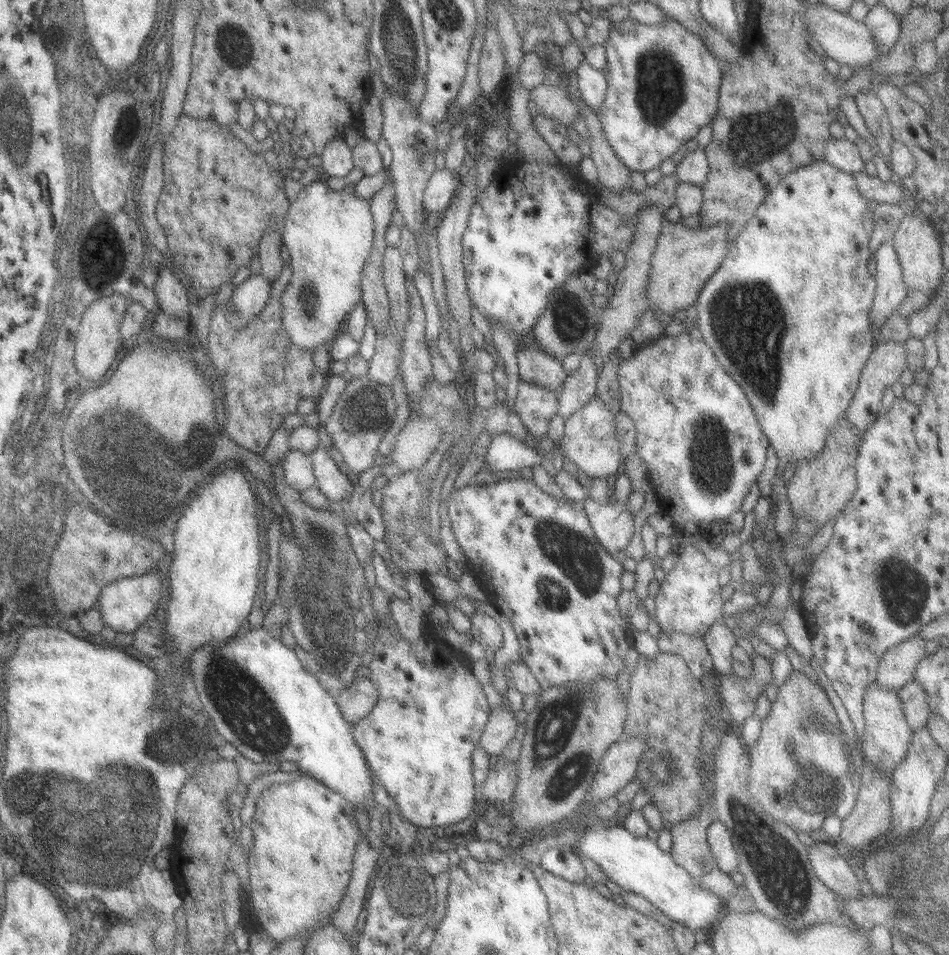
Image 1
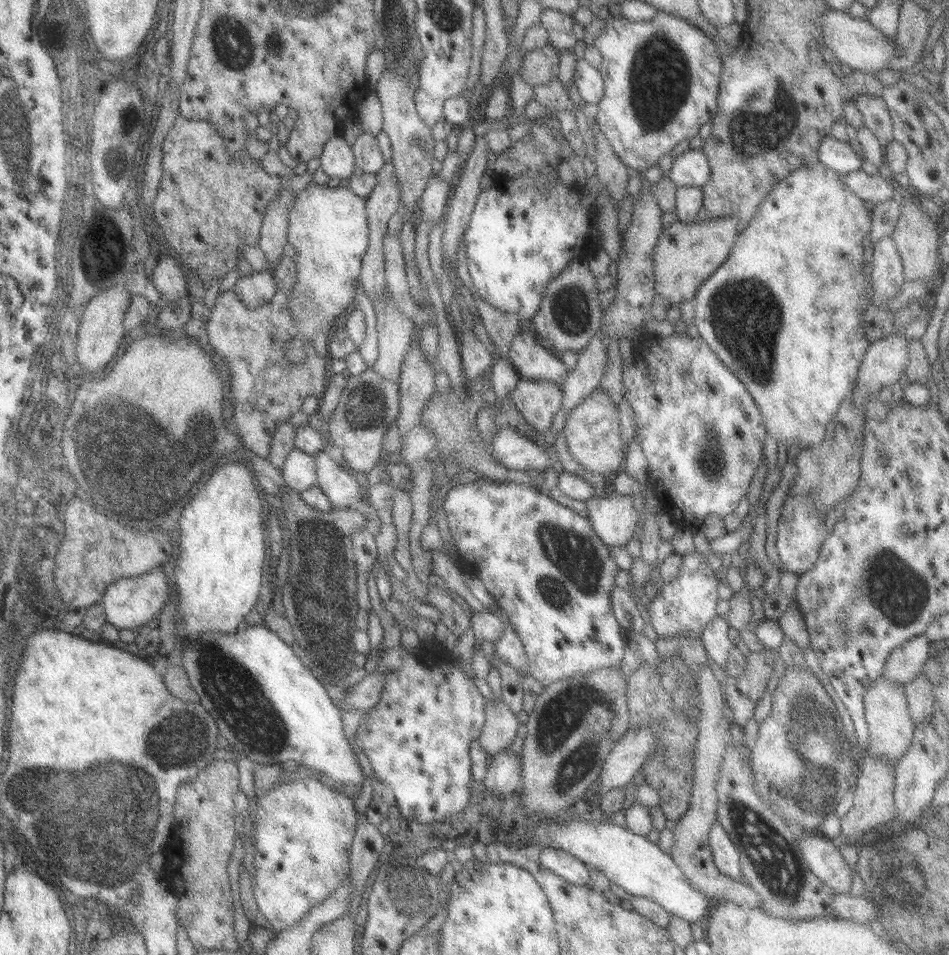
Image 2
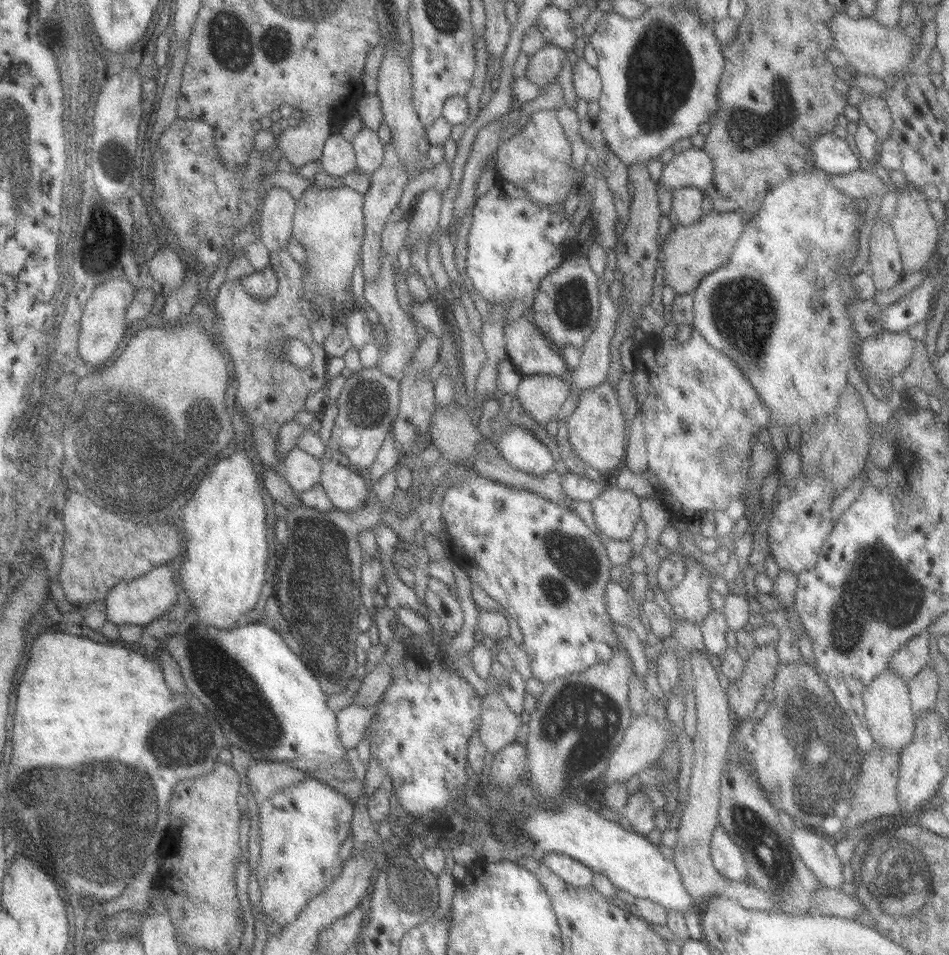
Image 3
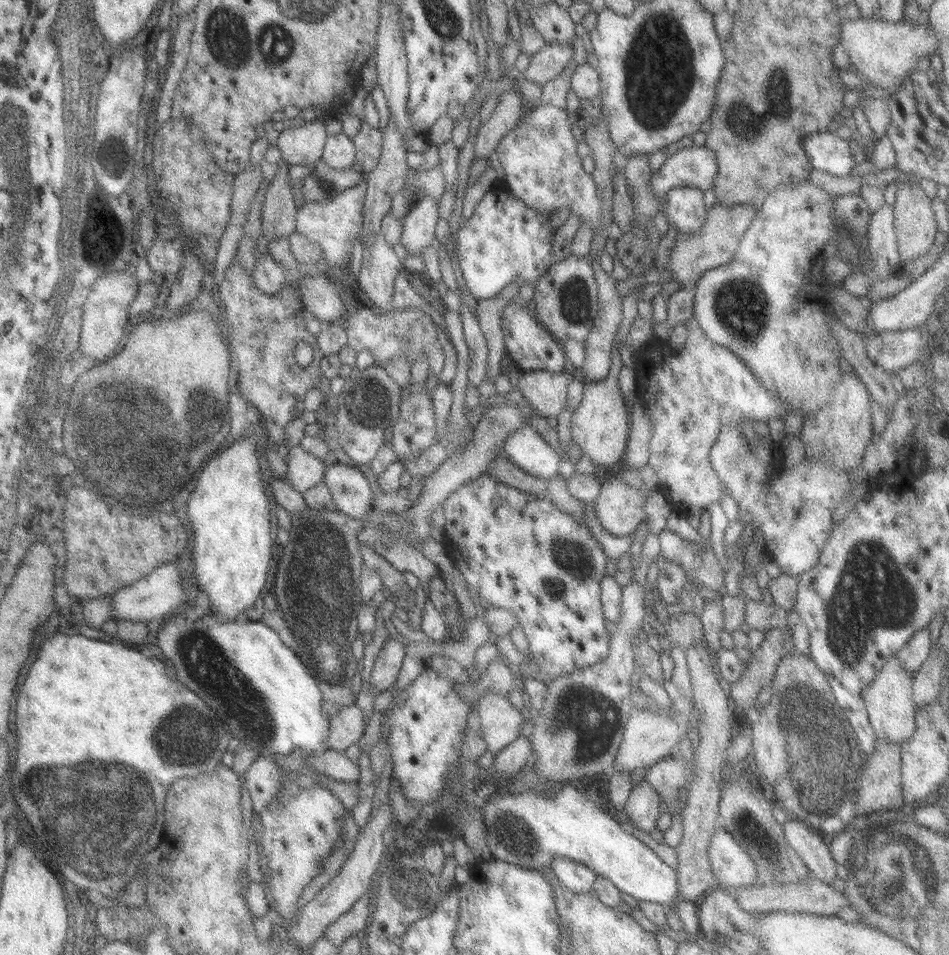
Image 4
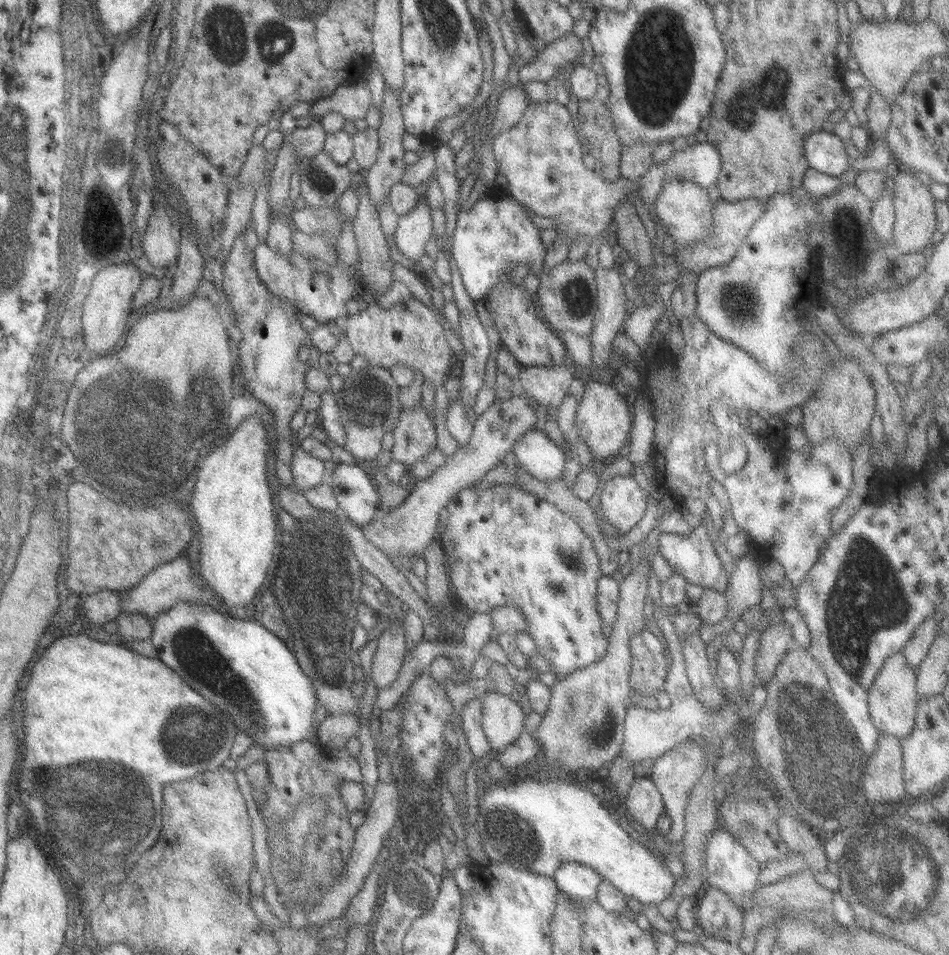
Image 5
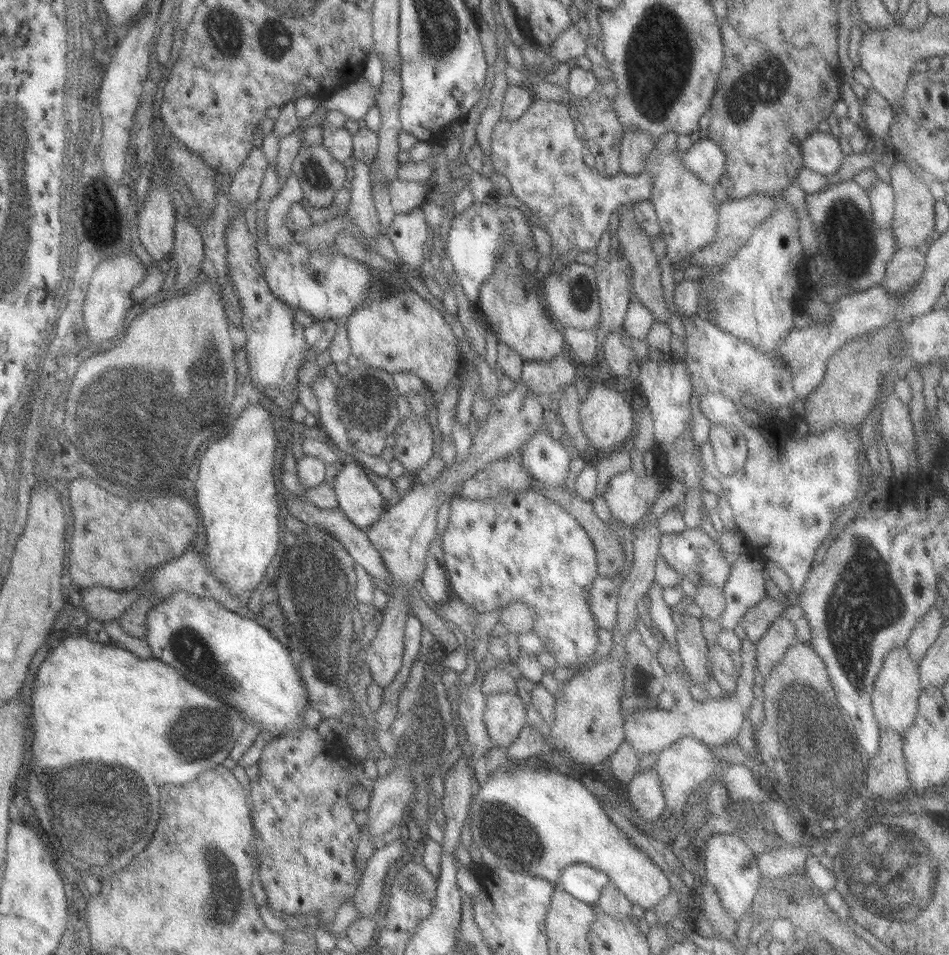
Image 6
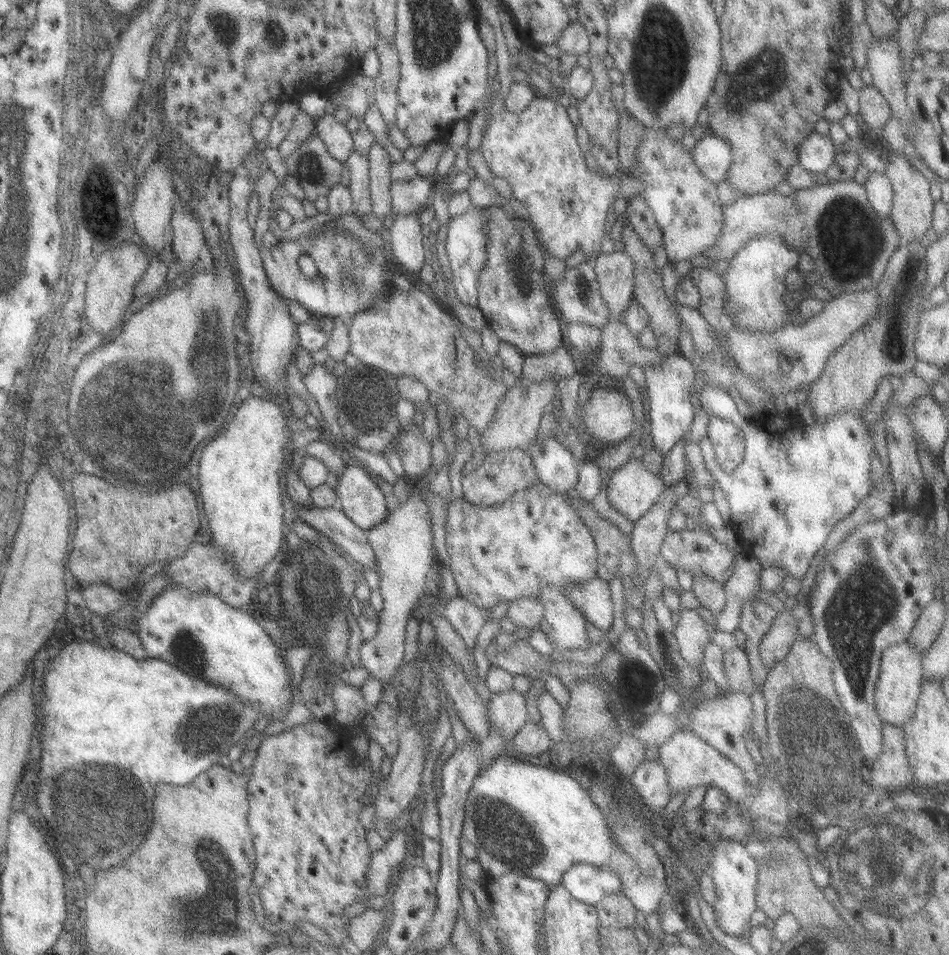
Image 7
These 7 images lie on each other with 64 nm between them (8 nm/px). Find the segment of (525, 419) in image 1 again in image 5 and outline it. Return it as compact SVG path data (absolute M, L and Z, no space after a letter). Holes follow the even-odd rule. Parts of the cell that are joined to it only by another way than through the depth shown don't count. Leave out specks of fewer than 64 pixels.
M564 361L557 366L519 366L518 378L522 392L535 405L545 409L559 407L568 393L576 369Z

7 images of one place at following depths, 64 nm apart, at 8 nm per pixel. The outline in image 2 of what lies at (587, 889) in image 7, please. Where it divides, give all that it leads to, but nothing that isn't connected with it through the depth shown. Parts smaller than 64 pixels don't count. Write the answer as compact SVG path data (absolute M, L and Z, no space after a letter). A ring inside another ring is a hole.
M547 846L539 851L537 859L539 866L573 886L585 886L589 880L587 866L564 850Z

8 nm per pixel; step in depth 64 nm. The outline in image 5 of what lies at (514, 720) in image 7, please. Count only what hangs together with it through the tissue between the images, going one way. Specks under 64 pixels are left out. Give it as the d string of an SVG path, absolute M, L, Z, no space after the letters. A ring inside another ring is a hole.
M485 692L479 697L480 725L490 751L500 752L524 730L526 714L515 698L498 692Z

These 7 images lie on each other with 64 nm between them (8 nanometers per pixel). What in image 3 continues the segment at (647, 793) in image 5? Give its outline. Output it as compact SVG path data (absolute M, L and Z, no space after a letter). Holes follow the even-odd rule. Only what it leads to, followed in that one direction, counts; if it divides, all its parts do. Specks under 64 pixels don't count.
M635 791L628 797L620 813L631 824L633 832L646 836L648 832L654 829L653 813L655 809L641 791Z

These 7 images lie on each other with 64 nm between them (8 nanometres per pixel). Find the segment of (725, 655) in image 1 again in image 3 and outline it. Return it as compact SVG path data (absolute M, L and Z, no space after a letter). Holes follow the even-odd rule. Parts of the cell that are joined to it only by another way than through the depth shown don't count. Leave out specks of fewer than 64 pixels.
M712 610L700 624L702 648L706 656L714 663L719 663L720 657L726 651L727 641L723 634L728 628L723 613Z

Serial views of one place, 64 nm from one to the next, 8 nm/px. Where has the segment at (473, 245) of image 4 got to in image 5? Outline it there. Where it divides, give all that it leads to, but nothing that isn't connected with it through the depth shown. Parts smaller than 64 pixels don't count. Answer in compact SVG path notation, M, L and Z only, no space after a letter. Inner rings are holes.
M502 191L483 196L469 210L459 210L451 238L451 258L458 270L464 291L472 301L483 299L517 264L526 264L529 274L542 272L546 251L541 245L539 231L526 210Z

